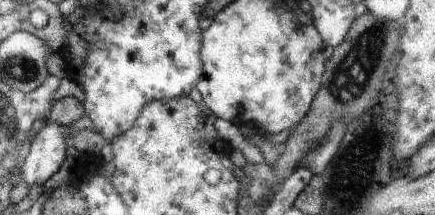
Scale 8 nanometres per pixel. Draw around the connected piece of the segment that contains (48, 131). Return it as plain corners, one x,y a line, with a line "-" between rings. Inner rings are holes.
44,123
31,146
22,170
18,172
27,186
35,184
43,186
67,161
69,147
67,129
57,123

